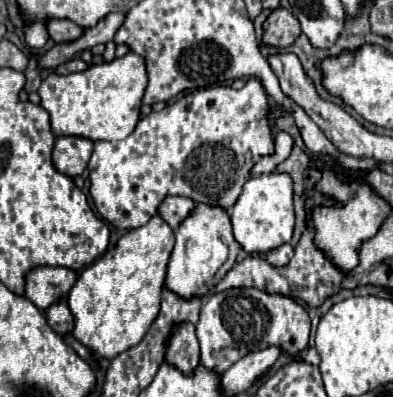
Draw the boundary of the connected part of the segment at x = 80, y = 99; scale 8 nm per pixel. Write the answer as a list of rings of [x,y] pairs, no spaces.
[[[127,52],[123,58],[115,58],[111,62],[101,62],[93,64],[83,72],[75,74],[55,74],[51,72],[43,82],[41,82],[41,106],[49,112],[51,116],[51,128],[55,136],[81,136],[89,140],[123,140],[127,138],[141,114],[141,98],[147,88],[147,68],[143,58],[135,52]]]

